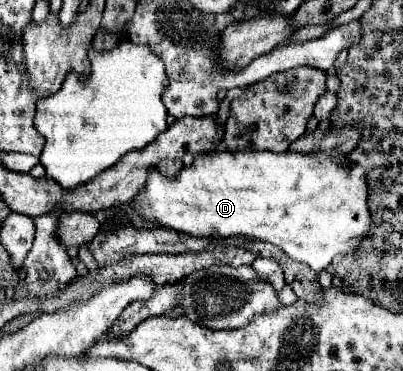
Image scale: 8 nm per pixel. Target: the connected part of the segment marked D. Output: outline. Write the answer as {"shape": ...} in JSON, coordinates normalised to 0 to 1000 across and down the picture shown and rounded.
{"shape":[[[538,407],[484,423],[479,445],[454,450],[434,477],[409,477],[390,456],[370,461],[360,509],[340,520],[330,553],[355,596],[380,596],[484,639],[573,639],[608,633],[623,644],[663,650],[702,671],[722,698],[801,730],[831,687],[856,682],[856,660],[876,639],[906,639],[921,612],[911,547],[911,482],[891,450],[856,450],[851,429],[826,429],[811,412],[747,418],[747,412],[568,412]]]}

